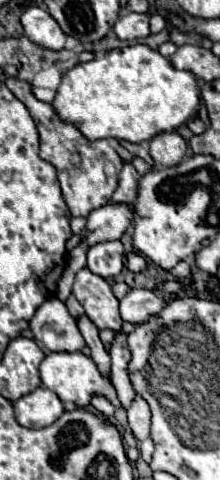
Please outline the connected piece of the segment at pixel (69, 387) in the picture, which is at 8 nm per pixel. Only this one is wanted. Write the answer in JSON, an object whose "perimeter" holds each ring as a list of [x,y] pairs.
{"perimeter":[[[49,352],[39,366],[39,374],[41,374],[41,382],[49,390],[53,390],[61,398],[61,402],[73,402],[77,406],[87,406],[93,394],[103,394],[115,406],[121,406],[119,400],[115,398],[115,390],[113,390],[111,382],[101,376],[97,366],[93,364],[93,360],[89,356],[85,356],[83,352]]]}

